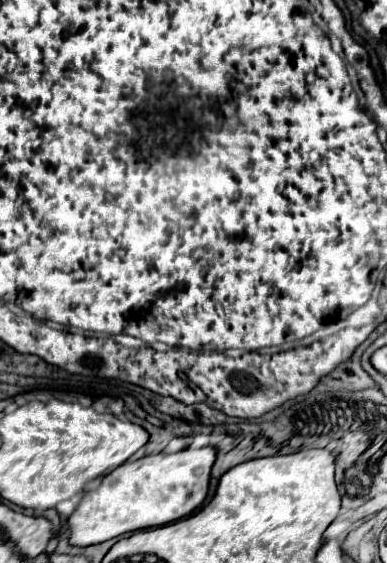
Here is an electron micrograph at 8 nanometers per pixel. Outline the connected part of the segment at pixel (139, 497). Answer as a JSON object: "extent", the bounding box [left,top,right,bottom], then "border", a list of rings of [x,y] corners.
{"extent":[70,444,216,546],"border":[[[172,444],[162,452],[144,455],[140,449],[122,466],[102,478],[102,484],[86,492],[74,514],[70,516],[70,544],[92,546],[110,538],[142,530],[164,526],[194,512],[208,494],[210,470],[216,462],[216,448],[186,448],[172,453]]]}

